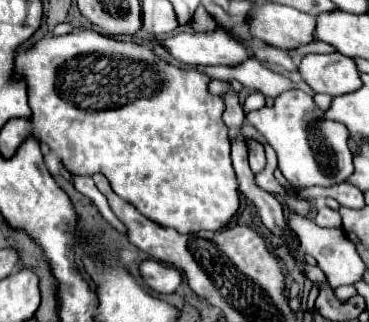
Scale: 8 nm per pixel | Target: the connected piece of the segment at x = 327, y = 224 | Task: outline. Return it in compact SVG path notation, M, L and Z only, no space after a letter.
M328 206L318 208L318 214L316 214L314 222L318 226L322 226L322 228L338 228L338 230L342 230L342 220L340 220L338 210L332 210Z

